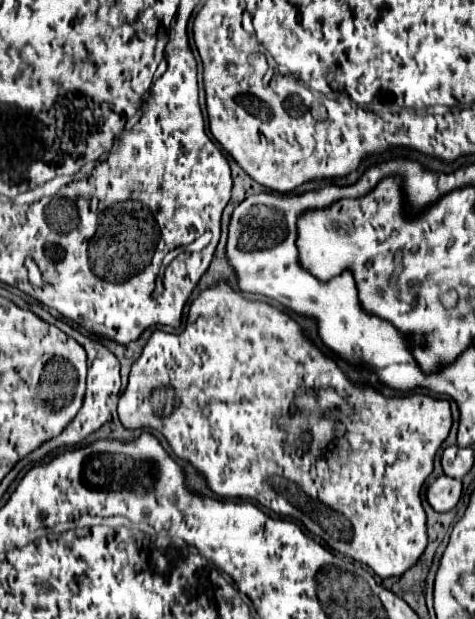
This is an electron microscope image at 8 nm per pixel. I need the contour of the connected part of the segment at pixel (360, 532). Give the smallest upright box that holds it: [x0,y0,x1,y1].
[118,279,450,579]

